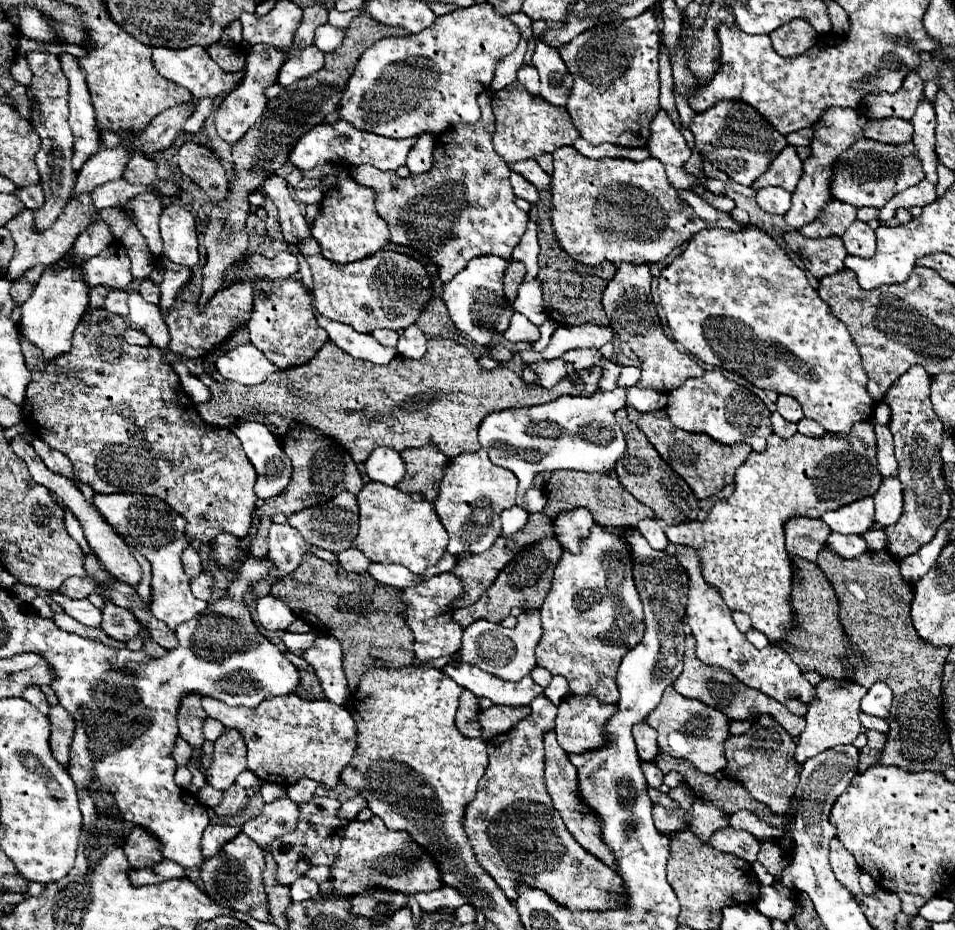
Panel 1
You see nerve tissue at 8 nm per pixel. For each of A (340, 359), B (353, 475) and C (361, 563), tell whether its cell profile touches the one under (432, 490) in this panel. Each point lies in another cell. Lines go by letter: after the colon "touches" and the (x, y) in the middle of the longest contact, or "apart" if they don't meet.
A: touches (427, 445)
B: apart
C: apart

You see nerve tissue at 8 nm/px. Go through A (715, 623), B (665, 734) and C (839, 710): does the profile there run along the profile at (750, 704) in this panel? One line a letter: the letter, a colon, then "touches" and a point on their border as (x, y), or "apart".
A: touches (741, 681)
B: touches (701, 702)
C: touches (804, 727)

